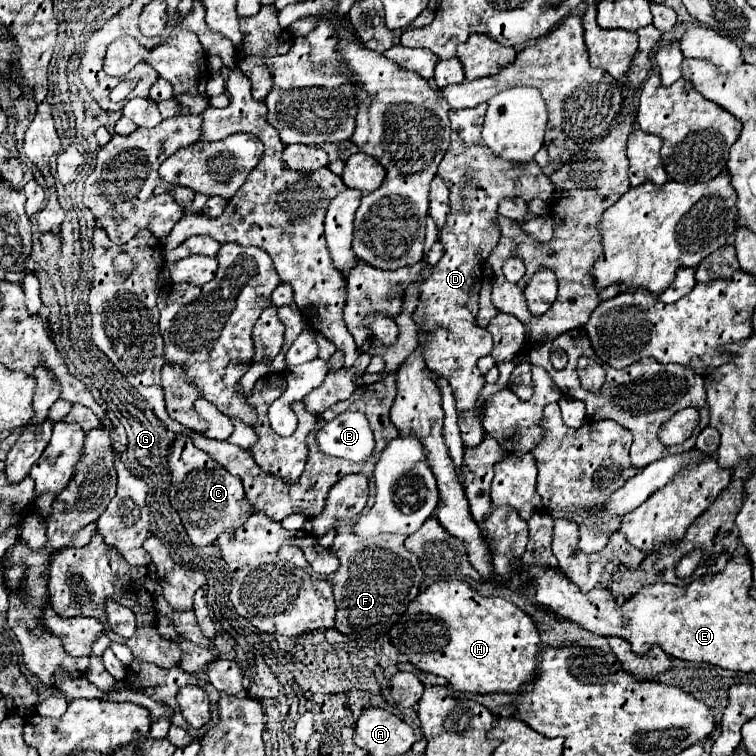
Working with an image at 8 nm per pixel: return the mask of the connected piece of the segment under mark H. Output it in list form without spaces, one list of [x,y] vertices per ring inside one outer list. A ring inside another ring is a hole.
[[[438,580],[434,582],[432,586],[428,586],[424,592],[420,592],[416,596],[416,600],[412,604],[408,604],[404,616],[400,616],[400,620],[390,628],[390,640],[392,644],[408,656],[408,662],[412,666],[416,666],[418,670],[422,672],[430,672],[430,674],[436,674],[436,676],[442,676],[448,680],[448,684],[452,686],[452,690],[456,692],[476,692],[476,694],[488,694],[488,692],[516,692],[522,684],[526,682],[532,682],[534,680],[534,668],[536,668],[536,654],[540,652],[540,634],[538,634],[538,628],[534,624],[534,620],[524,614],[518,606],[514,606],[512,602],[504,600],[504,598],[496,598],[496,596],[480,596],[478,592],[474,592],[466,582],[462,580]]]

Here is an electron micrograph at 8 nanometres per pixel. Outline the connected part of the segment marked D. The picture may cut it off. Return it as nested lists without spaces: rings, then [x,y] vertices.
[[[486,104],[468,110],[450,110],[452,140],[438,166],[438,176],[450,190],[450,214],[438,234],[438,240],[444,246],[444,256],[432,268],[430,278],[420,284],[420,302],[412,312],[412,320],[416,324],[424,324],[424,328],[432,332],[432,340],[424,344],[424,360],[432,372],[450,382],[458,410],[476,408],[478,394],[486,382],[476,366],[476,360],[492,352],[492,334],[476,324],[476,312],[482,286],[482,266],[500,238],[500,232],[494,226],[498,204],[500,200],[512,196],[520,196],[526,202],[532,198],[546,202],[554,192],[554,184],[546,174],[542,174],[534,160],[520,164],[500,160],[500,156],[492,154],[480,136],[484,112]]]

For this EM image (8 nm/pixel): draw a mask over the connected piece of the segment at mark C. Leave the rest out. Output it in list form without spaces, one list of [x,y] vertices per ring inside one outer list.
[[[188,436],[176,438],[168,464],[172,472],[172,484],[168,490],[170,504],[180,514],[186,534],[190,536],[190,542],[194,546],[212,544],[218,534],[226,532],[228,528],[240,528],[254,514],[252,506],[246,500],[240,478],[226,472],[206,452],[198,450]]]

